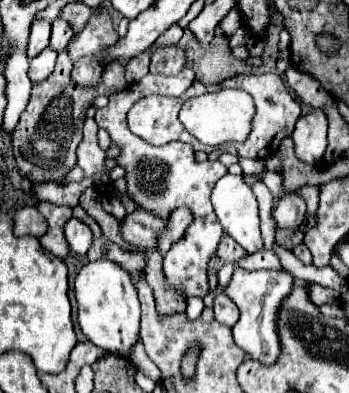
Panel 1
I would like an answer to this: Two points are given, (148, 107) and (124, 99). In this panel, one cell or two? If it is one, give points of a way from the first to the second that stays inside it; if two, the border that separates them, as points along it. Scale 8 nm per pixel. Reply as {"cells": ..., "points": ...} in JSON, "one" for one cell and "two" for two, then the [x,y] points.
{"cells":"two","points":[[162,145],[151,144],[130,131],[127,122],[129,110],[139,100],[150,95],[179,97],[185,93]]}

